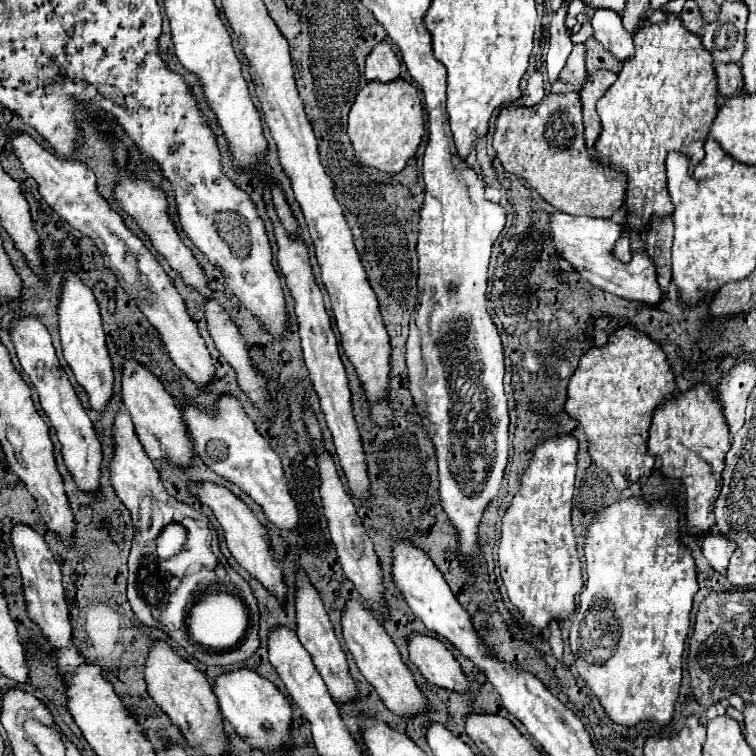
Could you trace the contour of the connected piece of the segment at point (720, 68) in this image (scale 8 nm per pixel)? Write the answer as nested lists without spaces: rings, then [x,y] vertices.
[[[715,64],[717,88],[723,96],[735,96],[743,90],[743,78],[739,64]]]

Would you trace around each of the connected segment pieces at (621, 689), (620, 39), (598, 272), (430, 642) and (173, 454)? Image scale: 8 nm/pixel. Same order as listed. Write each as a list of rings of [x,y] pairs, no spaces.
[[[627,498],[597,514],[585,538],[585,586],[579,596],[579,610],[571,616],[571,650],[575,668],[593,690],[605,714],[621,726],[657,722],[667,726],[675,712],[681,686],[681,660],[689,634],[689,612],[697,588],[697,572],[691,552],[679,544],[679,516],[671,500],[645,504],[641,498]]]
[[[597,10],[593,14],[591,24],[593,24],[593,38],[599,44],[603,44],[619,62],[625,62],[627,58],[631,58],[631,54],[633,54],[633,36],[623,30],[623,24],[621,24],[619,14],[611,14],[611,10]]]
[[[563,212],[549,214],[549,232],[553,238],[555,252],[557,256],[565,258],[581,274],[581,278],[615,296],[655,306],[657,302],[663,300],[663,292],[659,290],[659,284],[655,278],[655,266],[651,258],[647,258],[643,240],[637,234],[633,234],[633,244],[631,244],[633,260],[629,264],[621,264],[611,256],[613,244],[619,238],[621,230],[623,230],[621,224],[613,224],[611,220],[605,220],[605,218],[589,218],[589,216],[575,218]]]
[[[411,634],[407,648],[409,660],[431,684],[455,692],[465,692],[469,688],[467,678],[459,668],[459,662],[437,636]]]
[[[127,358],[123,364],[121,398],[123,398],[123,406],[129,410],[131,420],[135,424],[135,434],[141,440],[141,444],[143,444],[143,448],[151,460],[171,460],[175,464],[187,464],[191,460],[191,438],[187,434],[185,422],[181,422],[181,412],[175,404],[175,398],[165,390],[163,382],[147,366],[139,364],[135,358]]]

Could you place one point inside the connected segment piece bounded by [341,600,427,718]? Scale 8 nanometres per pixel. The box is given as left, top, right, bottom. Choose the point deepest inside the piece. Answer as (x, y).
(378, 659)

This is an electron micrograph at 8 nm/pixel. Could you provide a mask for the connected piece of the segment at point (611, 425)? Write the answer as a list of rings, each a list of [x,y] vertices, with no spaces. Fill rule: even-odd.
[[[625,326],[619,332],[615,332],[611,336],[611,342],[605,346],[605,350],[591,348],[579,360],[579,366],[567,386],[565,412],[579,422],[579,426],[587,434],[589,456],[593,464],[597,464],[599,468],[605,468],[605,472],[611,476],[611,482],[617,490],[625,490],[631,480],[647,482],[647,478],[651,476],[651,470],[655,464],[655,458],[647,454],[647,432],[651,426],[651,416],[653,416],[653,410],[659,406],[659,402],[667,402],[669,398],[673,398],[675,388],[677,386],[675,386],[673,372],[659,344],[653,342],[647,334],[637,332],[633,326]]]

